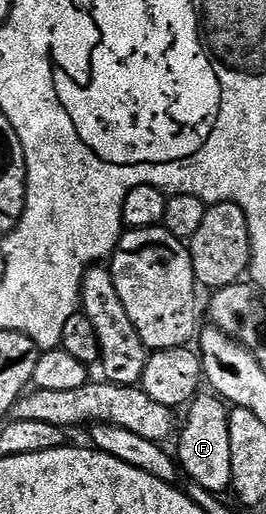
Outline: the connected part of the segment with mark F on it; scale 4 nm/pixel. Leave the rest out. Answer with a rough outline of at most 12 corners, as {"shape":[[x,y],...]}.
{"shape":[[200,392],[186,407],[177,462],[219,496],[232,489],[228,403]]}

